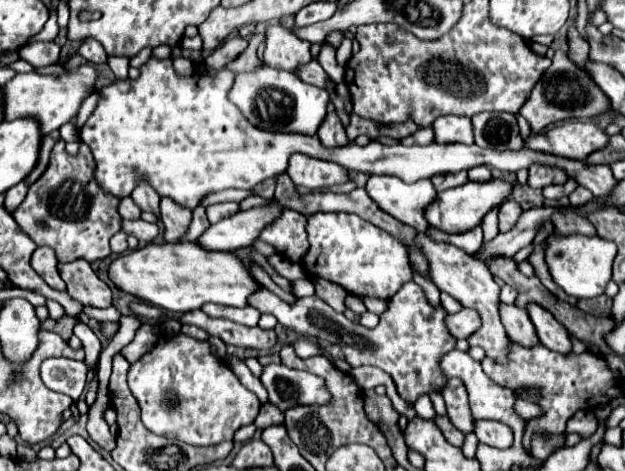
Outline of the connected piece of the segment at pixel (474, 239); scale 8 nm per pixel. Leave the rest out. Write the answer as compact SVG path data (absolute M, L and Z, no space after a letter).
M428 227L426 229L426 235L430 235L430 239L436 239L438 241L444 241L444 243L450 243L454 247L460 247L462 251L466 251L468 255L476 253L478 247L482 245L482 229L480 227L474 227L474 229L468 229L464 233L446 233L442 229L436 229L436 227Z

